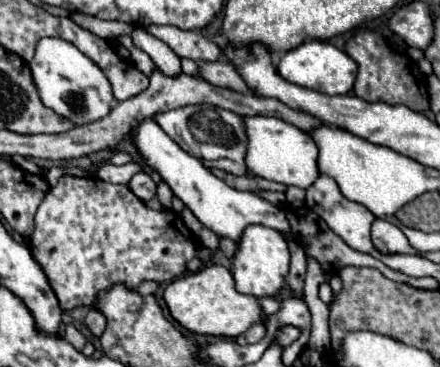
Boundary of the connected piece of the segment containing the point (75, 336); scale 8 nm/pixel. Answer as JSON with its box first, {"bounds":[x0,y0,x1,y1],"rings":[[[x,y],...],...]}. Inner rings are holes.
{"bounds":[63,323,85,351],"rings":[[[69,323],[69,325],[65,325],[65,333],[63,333],[63,339],[67,339],[67,343],[71,343],[77,351],[81,351],[83,349],[83,345],[85,345],[85,337]]]}

